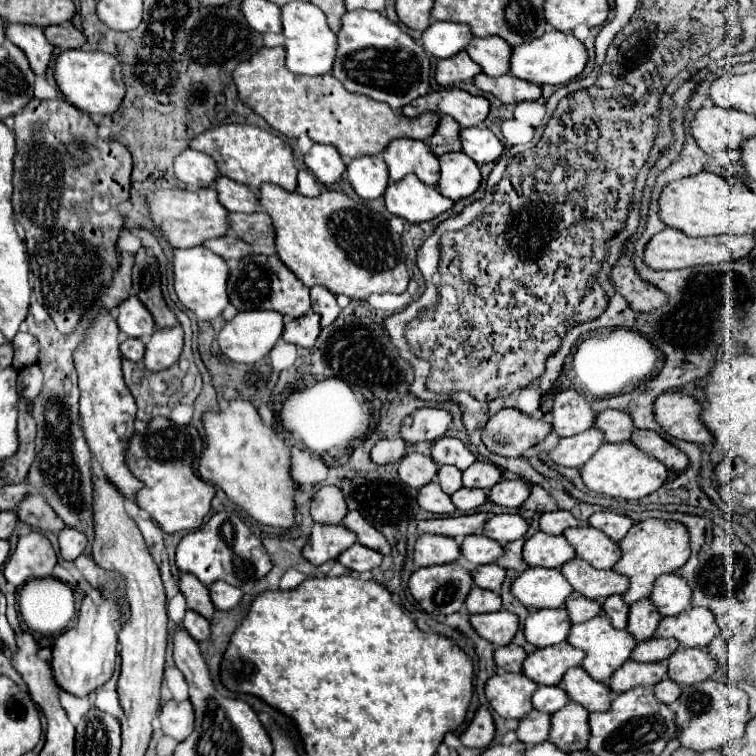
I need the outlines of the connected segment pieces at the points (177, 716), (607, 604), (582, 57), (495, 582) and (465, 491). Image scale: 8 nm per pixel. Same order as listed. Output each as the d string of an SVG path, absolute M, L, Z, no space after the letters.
M169 700L163 704L159 712L159 720L161 720L163 734L181 742L193 732L193 720L195 720L193 704L189 700L183 700L183 702Z
M609 596L603 602L603 612L611 618L615 628L627 628L627 618L629 618L629 606L621 600L621 596Z
M547 30L541 38L531 40L527 44L519 44L519 48L513 48L513 56L511 56L511 74L545 86L545 84L567 84L571 80L575 80L583 70L585 64L589 60L589 54L583 46L583 42L579 42L573 34L569 32L559 32L559 30Z
M483 564L483 566L477 566L473 570L473 580L475 580L475 584L479 588L499 592L501 586L503 586L505 574L507 574L507 570L501 568L501 566L497 566L497 564Z
M461 488L459 492L455 492L451 496L451 500L457 506L457 510L469 512L469 510L475 510L477 506L485 504L487 502L487 494L481 488Z

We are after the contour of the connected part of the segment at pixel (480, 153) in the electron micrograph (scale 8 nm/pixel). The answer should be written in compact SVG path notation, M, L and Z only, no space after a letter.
M483 124L473 128L461 128L461 144L463 152L471 156L477 164L497 162L505 150L503 142Z

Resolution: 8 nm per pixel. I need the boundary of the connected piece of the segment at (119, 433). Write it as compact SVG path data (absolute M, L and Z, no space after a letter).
M105 312L99 314L93 326L87 332L87 338L73 354L75 368L79 374L79 390L81 390L81 424L87 446L95 456L103 476L119 488L119 494L125 500L135 502L137 492L143 488L141 480L135 480L133 472L127 466L125 454L129 450L129 438L135 434L135 400L125 386L121 372L121 352L119 352L119 326L115 318Z

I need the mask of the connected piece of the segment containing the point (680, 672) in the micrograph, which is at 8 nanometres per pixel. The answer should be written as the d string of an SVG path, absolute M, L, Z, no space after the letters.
M685 648L671 654L667 660L669 664L669 678L677 684L697 684L713 676L717 672L719 664L715 656L707 652L707 648Z

